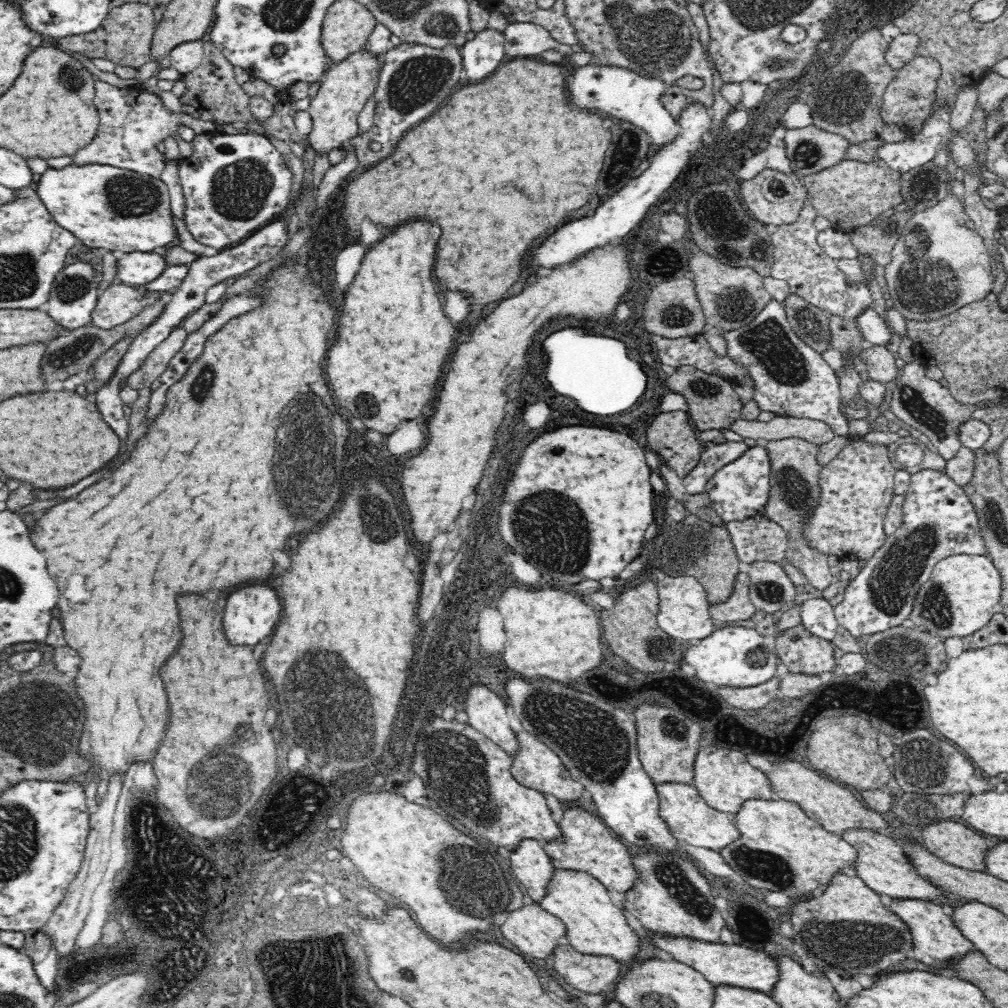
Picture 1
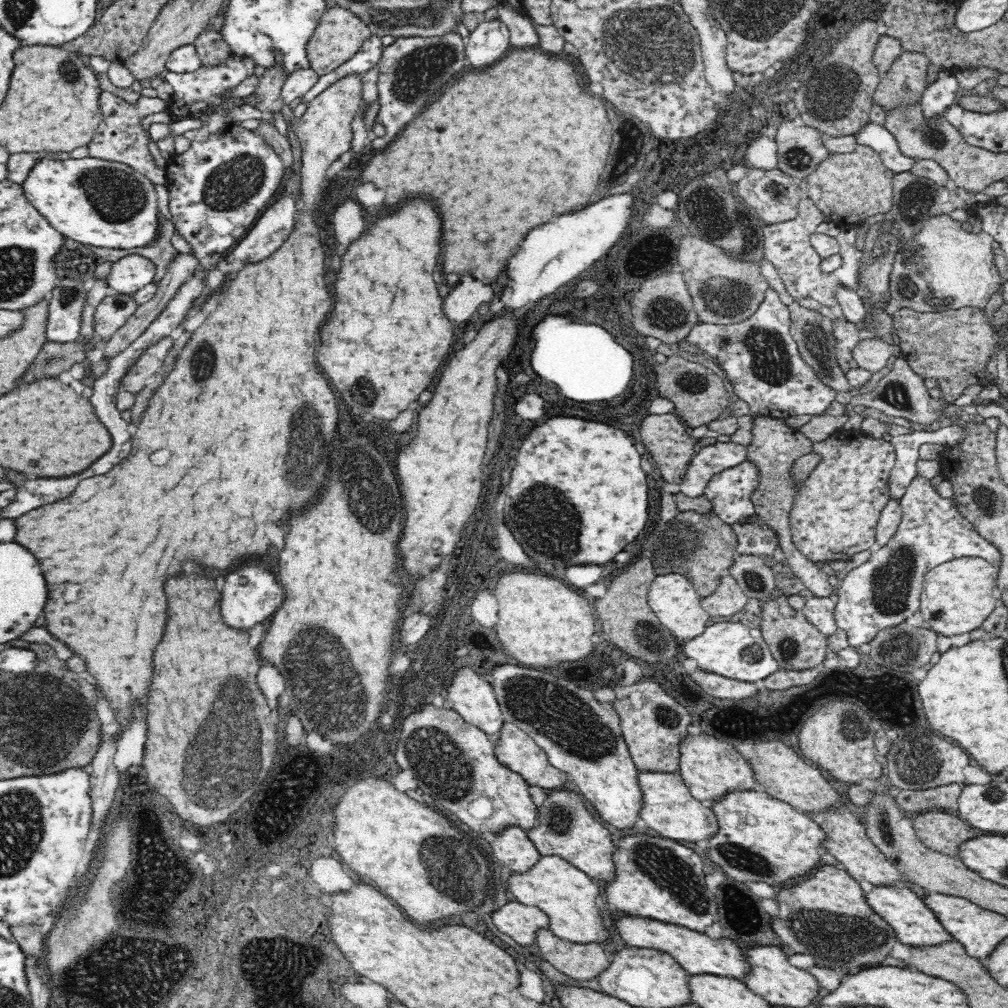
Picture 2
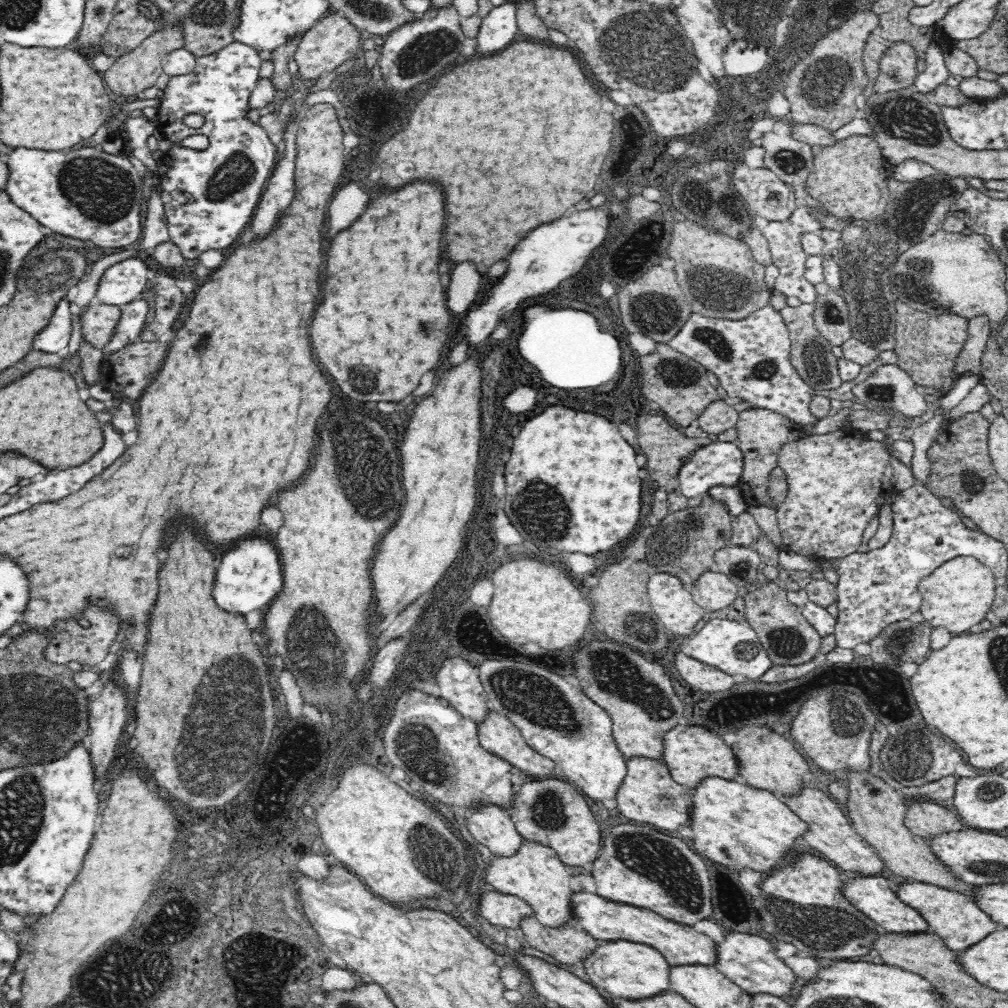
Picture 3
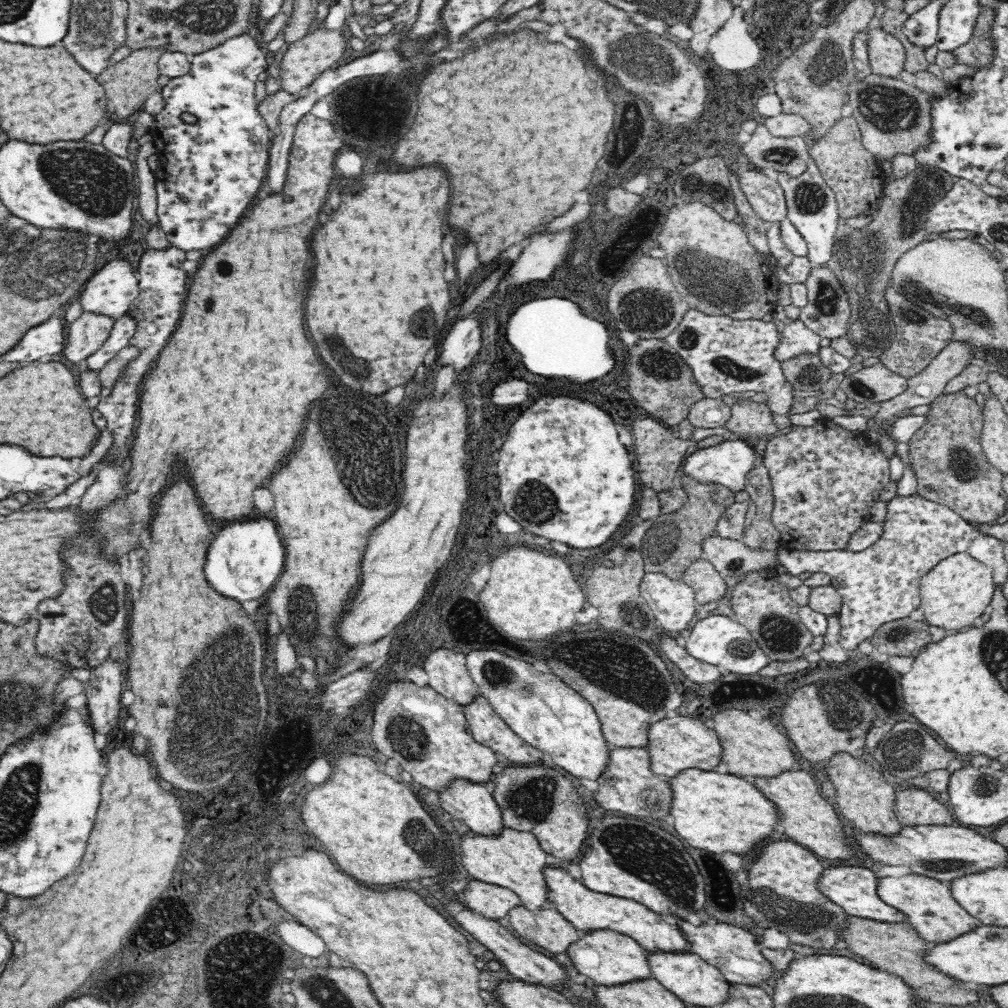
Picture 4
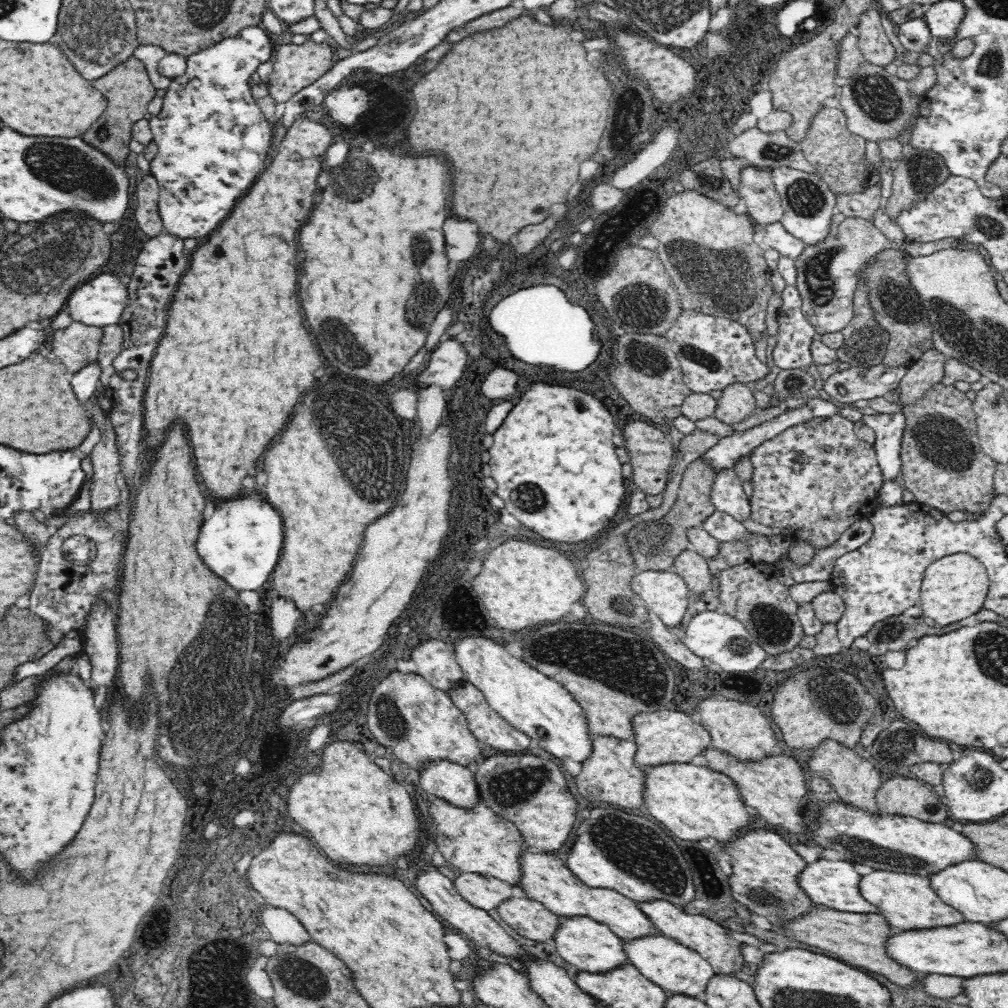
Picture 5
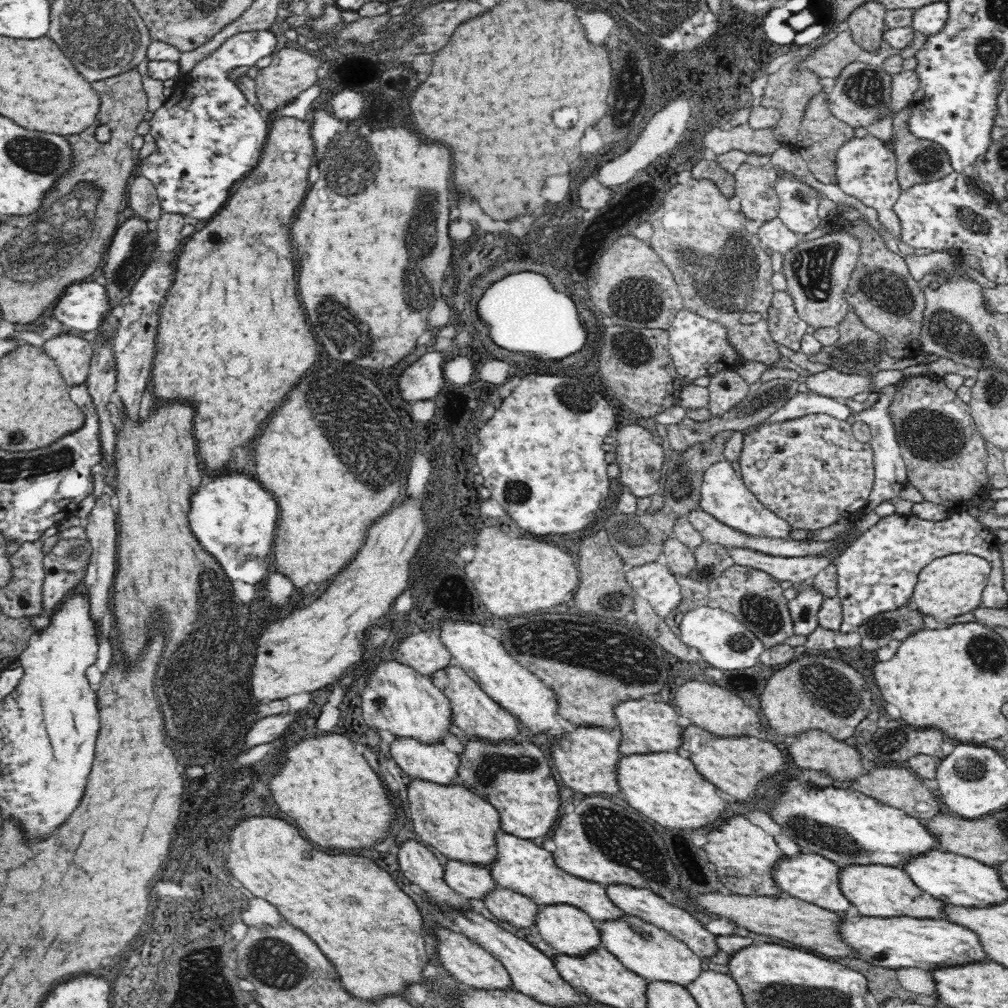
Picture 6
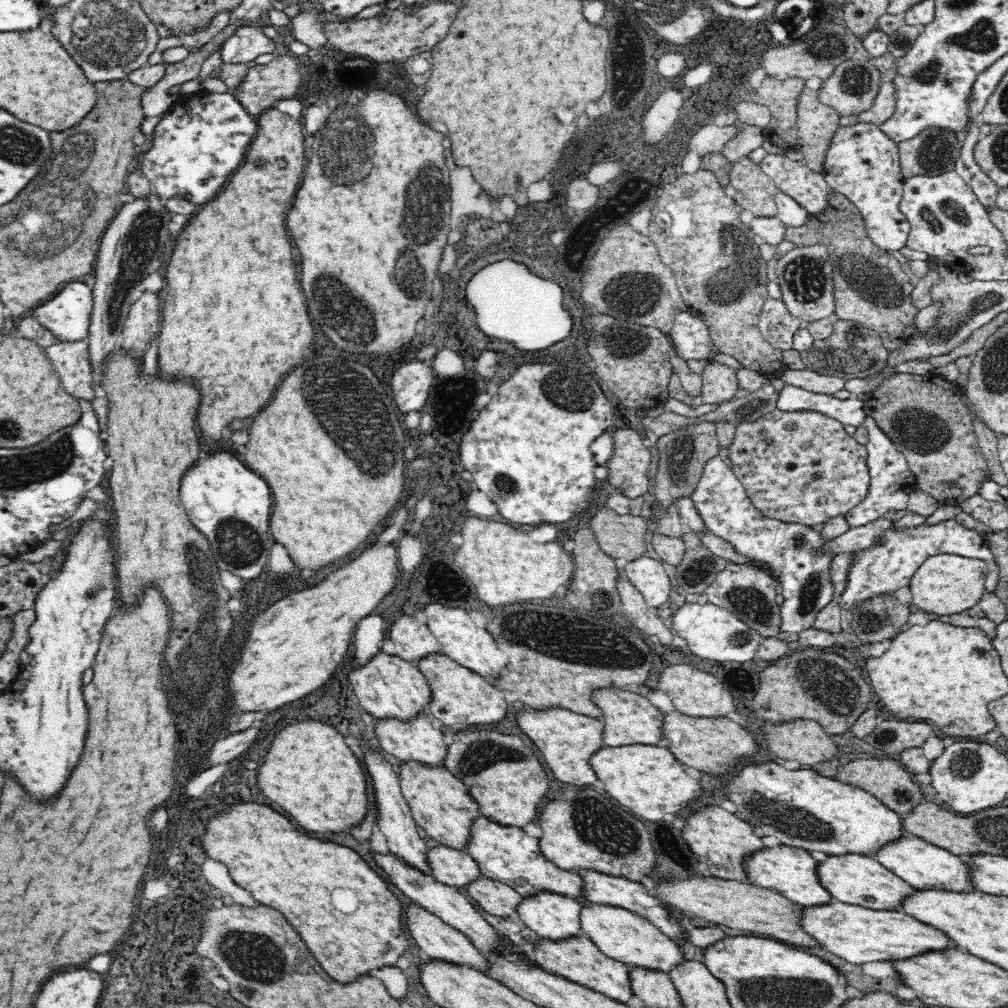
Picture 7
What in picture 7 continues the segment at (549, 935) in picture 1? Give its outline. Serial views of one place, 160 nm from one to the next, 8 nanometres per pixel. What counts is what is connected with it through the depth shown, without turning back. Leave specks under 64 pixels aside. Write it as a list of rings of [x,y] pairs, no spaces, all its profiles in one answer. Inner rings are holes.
[[[438,845],[428,850],[428,859],[432,876],[445,886],[466,889],[483,877],[476,859],[467,851],[460,852]]]

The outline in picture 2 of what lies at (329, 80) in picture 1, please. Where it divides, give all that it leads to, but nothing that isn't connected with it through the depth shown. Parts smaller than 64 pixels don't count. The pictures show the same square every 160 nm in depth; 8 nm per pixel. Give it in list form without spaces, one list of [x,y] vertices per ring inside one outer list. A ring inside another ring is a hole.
[[[348,73],[329,84],[318,96],[312,99],[302,118],[296,120],[298,128],[294,140],[300,144],[302,164],[300,169],[300,198],[298,215],[296,216],[298,222],[295,222],[296,230],[294,230],[292,238],[284,244],[284,248],[280,248],[268,260],[262,260],[260,264],[258,262],[256,264],[246,264],[242,270],[237,272],[236,278],[227,279],[222,288],[216,291],[224,294],[224,296],[220,298],[215,310],[208,314],[206,320],[191,334],[187,344],[180,351],[180,356],[176,357],[172,368],[163,378],[162,384],[156,388],[154,394],[148,400],[148,406],[139,422],[138,432],[131,438],[130,454],[124,459],[124,462],[120,462],[106,476],[82,480],[72,496],[54,504],[35,508],[16,518],[16,523],[19,524],[16,540],[19,544],[28,548],[29,551],[32,551],[36,558],[40,560],[40,564],[44,568],[44,576],[48,580],[48,588],[50,588],[48,596],[52,596],[44,608],[45,614],[42,623],[47,625],[50,633],[63,640],[74,652],[80,654],[82,659],[86,658],[86,675],[94,676],[98,692],[102,692],[106,704],[112,708],[112,712],[116,716],[114,722],[120,726],[117,734],[124,734],[130,728],[134,708],[140,708],[142,712],[146,712],[148,692],[152,688],[152,678],[154,678],[154,652],[156,652],[156,646],[164,638],[166,622],[168,622],[168,598],[166,598],[166,592],[164,592],[166,580],[174,578],[174,576],[182,576],[184,574],[184,564],[192,564],[196,568],[212,570],[212,572],[228,572],[228,570],[234,570],[238,564],[244,564],[248,560],[256,560],[256,558],[266,556],[268,550],[270,550],[270,540],[266,536],[268,524],[288,524],[286,518],[290,514],[302,512],[306,506],[316,502],[318,496],[324,492],[324,486],[326,486],[326,480],[328,480],[328,466],[332,462],[330,460],[332,444],[336,440],[336,428],[338,428],[338,406],[336,406],[336,396],[332,394],[326,378],[320,374],[320,370],[316,366],[316,348],[320,346],[320,328],[324,326],[324,322],[326,322],[328,314],[332,312],[334,304],[332,304],[332,296],[328,292],[328,286],[324,282],[326,280],[324,278],[326,254],[322,252],[322,244],[320,244],[320,238],[318,238],[318,228],[316,228],[316,218],[314,216],[317,216],[318,208],[323,202],[324,188],[321,185],[326,182],[327,169],[350,148],[353,139],[352,120],[359,116],[358,110],[364,103],[362,90],[364,90],[362,74]],[[160,448],[168,448],[172,452],[170,462],[164,464],[164,466],[156,466],[150,460],[150,454],[154,450],[160,450]],[[68,582],[76,582],[76,584],[82,584],[82,586],[106,586],[106,588],[86,588],[86,598],[82,600],[82,602],[86,602],[86,608],[84,608],[86,612],[68,612],[70,606],[74,606],[74,604],[66,604],[66,600],[64,600]]]

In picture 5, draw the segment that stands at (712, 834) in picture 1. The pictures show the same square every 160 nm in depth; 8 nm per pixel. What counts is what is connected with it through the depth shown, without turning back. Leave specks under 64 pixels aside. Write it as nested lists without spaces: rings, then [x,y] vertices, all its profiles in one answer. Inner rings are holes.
[[[594,735],[593,740],[592,758],[582,764],[580,773],[573,777],[578,792],[590,802],[604,802],[622,810],[646,808],[647,771],[635,762],[636,750],[638,750],[636,741],[598,735]]]

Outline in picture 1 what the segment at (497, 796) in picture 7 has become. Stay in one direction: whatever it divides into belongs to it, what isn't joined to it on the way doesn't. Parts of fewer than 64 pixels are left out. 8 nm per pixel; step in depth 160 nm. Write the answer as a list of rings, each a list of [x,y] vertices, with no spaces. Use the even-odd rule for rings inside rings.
[[[567,806],[564,817],[558,824],[564,831],[564,839],[558,843],[543,844],[557,870],[586,872],[597,878],[608,890],[624,895],[639,884],[640,873],[634,867],[633,855],[602,818],[598,819],[598,816],[585,811],[580,806]]]

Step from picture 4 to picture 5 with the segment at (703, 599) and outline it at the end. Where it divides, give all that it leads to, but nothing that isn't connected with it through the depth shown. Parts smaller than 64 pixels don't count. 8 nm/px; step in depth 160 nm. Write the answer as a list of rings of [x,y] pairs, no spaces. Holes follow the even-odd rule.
[[[695,550],[682,552],[675,561],[672,571],[684,578],[689,592],[695,595],[704,594],[706,590],[710,590],[714,586],[709,562]]]

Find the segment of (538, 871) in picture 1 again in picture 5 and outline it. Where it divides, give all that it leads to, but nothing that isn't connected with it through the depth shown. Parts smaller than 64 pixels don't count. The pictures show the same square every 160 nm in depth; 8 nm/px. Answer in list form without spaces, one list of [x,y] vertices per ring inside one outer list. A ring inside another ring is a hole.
[[[445,760],[433,763],[420,772],[420,784],[430,798],[443,800],[468,812],[483,804],[474,774],[467,768]]]

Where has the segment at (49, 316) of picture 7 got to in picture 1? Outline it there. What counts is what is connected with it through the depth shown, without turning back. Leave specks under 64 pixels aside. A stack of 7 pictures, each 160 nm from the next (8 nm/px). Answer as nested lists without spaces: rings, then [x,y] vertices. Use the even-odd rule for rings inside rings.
[[[162,251],[125,253],[117,260],[116,279],[127,285],[142,287],[156,280],[165,268],[166,258]]]

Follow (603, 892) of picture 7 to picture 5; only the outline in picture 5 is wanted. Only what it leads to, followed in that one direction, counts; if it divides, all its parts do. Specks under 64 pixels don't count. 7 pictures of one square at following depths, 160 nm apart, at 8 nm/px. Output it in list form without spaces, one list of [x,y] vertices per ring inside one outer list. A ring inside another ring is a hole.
[[[665,901],[638,904],[640,909],[647,914],[654,925],[660,929],[660,934],[669,937],[685,947],[691,948],[700,957],[708,960],[708,963],[715,969],[716,974],[736,974],[746,968],[748,962],[743,956],[743,944],[730,936],[730,930],[722,924],[710,920],[702,915],[690,915],[682,912],[675,905]]]

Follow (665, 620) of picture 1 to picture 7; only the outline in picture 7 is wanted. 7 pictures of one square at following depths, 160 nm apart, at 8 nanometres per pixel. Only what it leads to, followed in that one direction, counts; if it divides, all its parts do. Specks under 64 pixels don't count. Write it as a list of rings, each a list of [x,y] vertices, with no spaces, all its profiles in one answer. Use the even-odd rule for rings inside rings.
[[[643,556],[639,560],[628,563],[623,568],[625,577],[642,593],[650,606],[660,608],[670,598],[670,576],[662,561]]]

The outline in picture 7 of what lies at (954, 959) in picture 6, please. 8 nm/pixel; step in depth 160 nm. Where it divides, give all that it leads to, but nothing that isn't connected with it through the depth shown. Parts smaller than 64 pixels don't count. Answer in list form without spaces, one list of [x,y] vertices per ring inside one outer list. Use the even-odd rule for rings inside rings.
[[[834,900],[831,904],[824,907],[808,907],[805,912],[803,926],[811,933],[816,940],[822,943],[822,948],[836,954],[840,959],[851,964],[864,965],[869,963],[901,963],[918,956],[932,952],[945,952],[948,950],[957,950],[962,953],[968,953],[967,948],[956,944],[948,933],[943,932],[940,928],[935,928],[930,924],[917,920],[915,917],[900,911],[876,911],[860,906],[845,904]]]

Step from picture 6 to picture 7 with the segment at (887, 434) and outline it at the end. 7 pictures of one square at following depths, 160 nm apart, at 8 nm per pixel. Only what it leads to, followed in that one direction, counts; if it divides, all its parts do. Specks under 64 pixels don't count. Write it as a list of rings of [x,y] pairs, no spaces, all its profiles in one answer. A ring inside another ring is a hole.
[[[867,412],[866,418],[864,418],[864,427],[868,430],[868,438],[870,439],[866,446],[871,484],[868,496],[860,504],[851,508],[845,515],[850,528],[866,524],[875,518],[880,518],[889,510],[905,509],[909,494],[917,489],[916,480],[913,479],[913,474],[909,471],[905,456],[895,448],[884,430],[877,426],[876,420],[871,416],[870,412]]]

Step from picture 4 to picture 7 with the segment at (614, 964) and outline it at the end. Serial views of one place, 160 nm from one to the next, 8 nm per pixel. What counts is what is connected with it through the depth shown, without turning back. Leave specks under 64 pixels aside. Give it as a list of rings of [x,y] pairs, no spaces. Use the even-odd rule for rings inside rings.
[[[541,892],[534,897],[526,897],[519,908],[518,921],[534,930],[541,939],[548,939],[559,943],[560,940],[575,939],[585,935],[582,930],[581,913],[583,907],[564,895],[555,895],[552,892]]]

